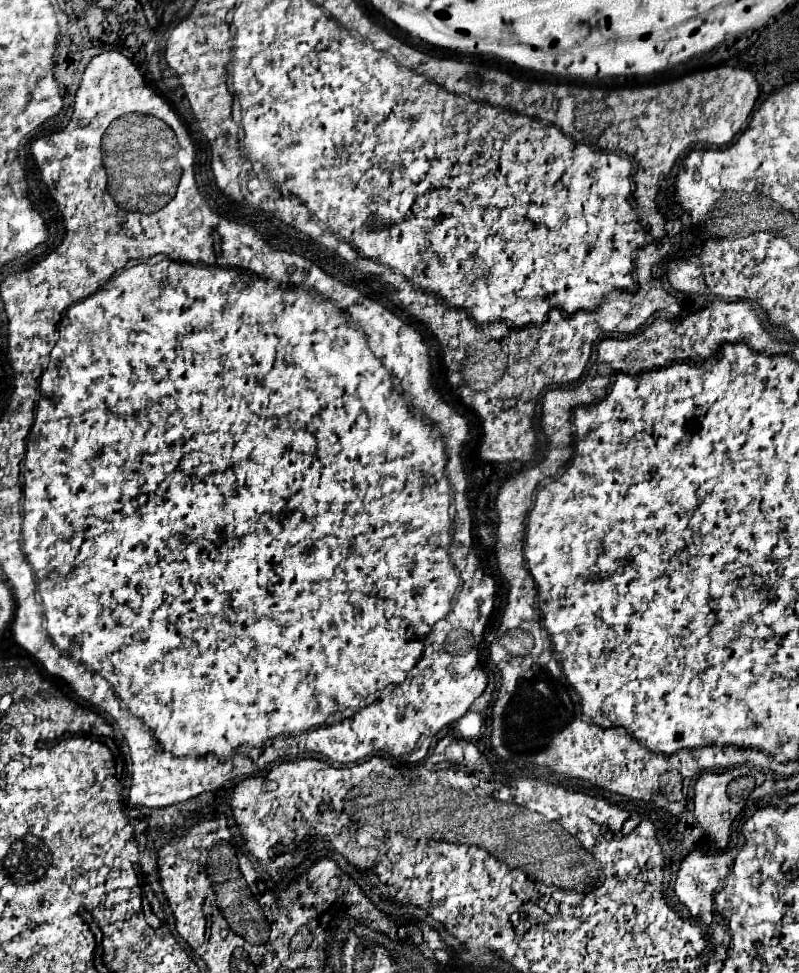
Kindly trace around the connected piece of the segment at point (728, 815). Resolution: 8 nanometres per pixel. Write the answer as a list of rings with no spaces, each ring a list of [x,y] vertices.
[[[734,767],[724,773],[704,773],[694,787],[694,815],[708,837],[716,843],[718,849],[724,849],[730,841],[730,827],[740,809],[744,807],[744,799],[754,791],[754,769],[752,767]]]

